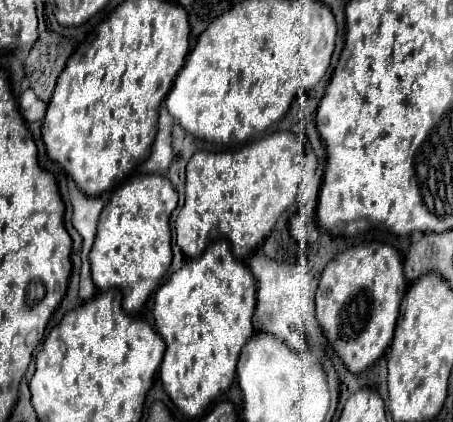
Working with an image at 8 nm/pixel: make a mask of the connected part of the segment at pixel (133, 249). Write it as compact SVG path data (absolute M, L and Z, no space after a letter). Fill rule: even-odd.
M142 174L128 178L118 186L106 204L106 210L102 210L98 234L90 252L92 280L100 292L118 288L124 296L122 308L128 314L138 312L146 304L170 268L170 216L176 204L178 194L164 174Z

